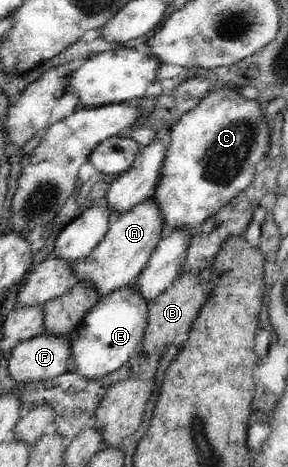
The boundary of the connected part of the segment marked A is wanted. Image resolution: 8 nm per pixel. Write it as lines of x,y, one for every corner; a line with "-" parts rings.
155,194
147,196
128,211
111,217
109,229
97,247
86,258
74,260
75,281
91,280
99,296
134,283
165,234
164,227
165,216

